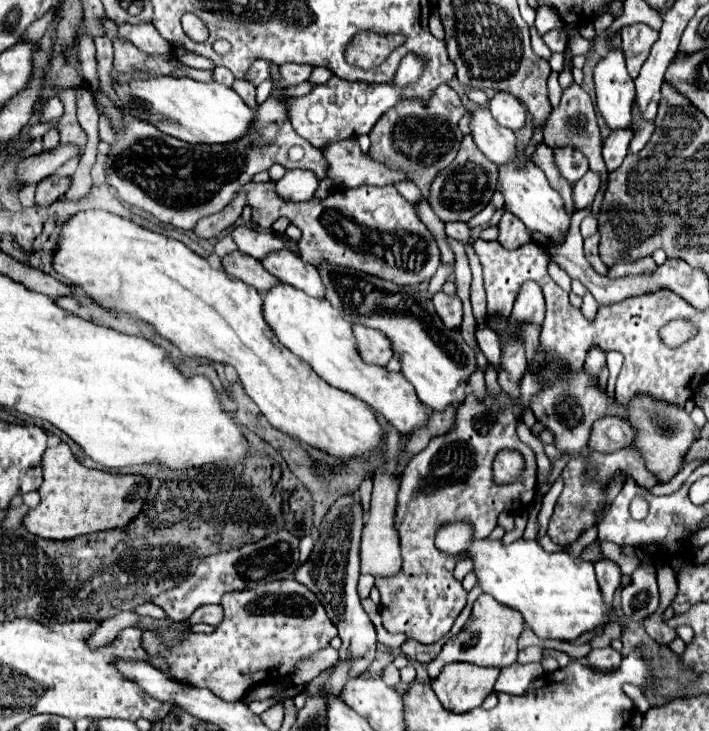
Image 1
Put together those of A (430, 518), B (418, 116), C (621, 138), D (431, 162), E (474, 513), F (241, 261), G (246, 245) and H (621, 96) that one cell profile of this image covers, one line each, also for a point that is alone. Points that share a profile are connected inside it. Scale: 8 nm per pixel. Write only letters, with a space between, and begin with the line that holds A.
A E
B D
C
F
G
H

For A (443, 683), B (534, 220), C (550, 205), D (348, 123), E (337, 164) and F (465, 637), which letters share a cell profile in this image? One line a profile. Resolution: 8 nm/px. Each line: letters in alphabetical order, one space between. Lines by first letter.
A
B C
D
E
F

